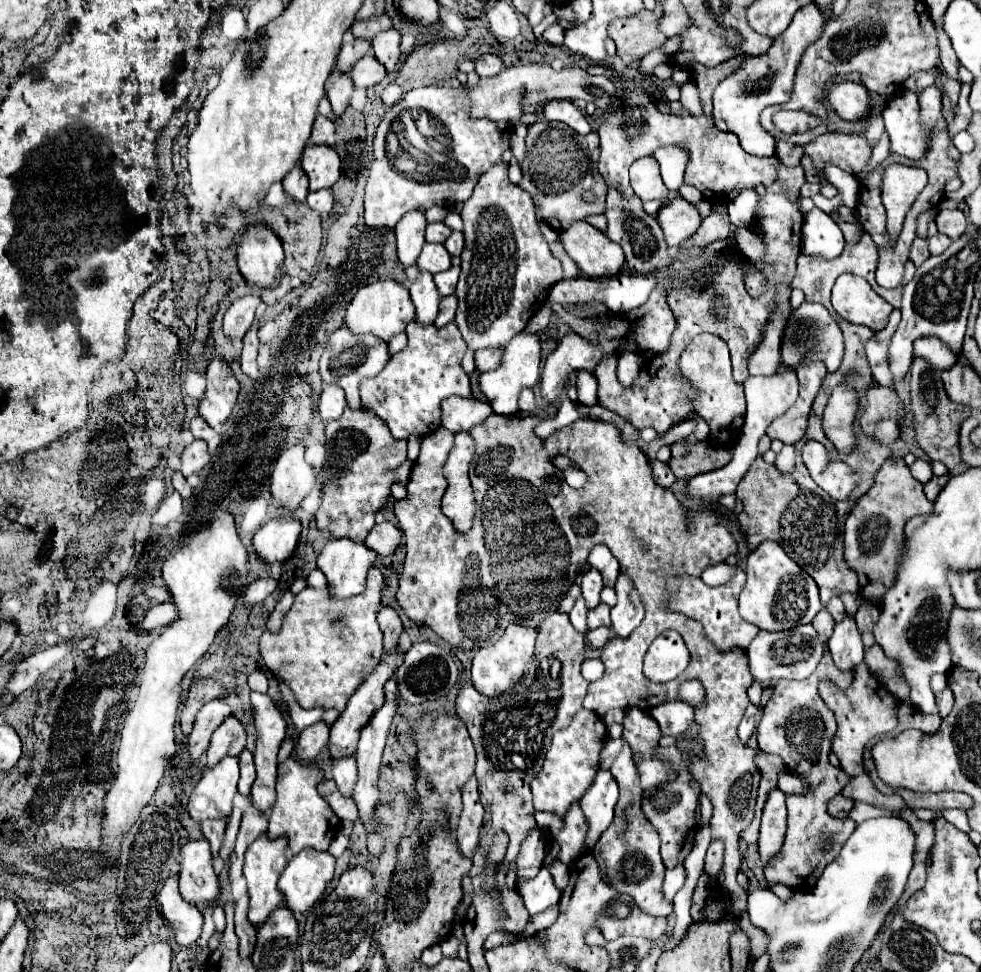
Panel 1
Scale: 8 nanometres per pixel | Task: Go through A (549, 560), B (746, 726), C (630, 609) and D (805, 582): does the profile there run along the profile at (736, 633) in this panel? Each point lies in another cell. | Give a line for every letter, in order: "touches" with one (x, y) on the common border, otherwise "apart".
A: touches (693, 617)
B: apart
C: apart
D: touches (738, 604)

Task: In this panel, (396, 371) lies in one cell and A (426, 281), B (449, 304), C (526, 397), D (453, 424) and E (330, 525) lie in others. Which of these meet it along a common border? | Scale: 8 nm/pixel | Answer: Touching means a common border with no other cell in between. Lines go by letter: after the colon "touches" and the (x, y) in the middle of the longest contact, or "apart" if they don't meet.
A: touches (422, 325)
B: touches (443, 326)
C: apart
D: touches (444, 399)
E: touches (385, 424)

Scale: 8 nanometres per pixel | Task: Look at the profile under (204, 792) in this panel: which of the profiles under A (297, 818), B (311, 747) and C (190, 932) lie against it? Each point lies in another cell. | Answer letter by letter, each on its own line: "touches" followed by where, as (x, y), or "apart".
A: apart
B: apart
C: apart

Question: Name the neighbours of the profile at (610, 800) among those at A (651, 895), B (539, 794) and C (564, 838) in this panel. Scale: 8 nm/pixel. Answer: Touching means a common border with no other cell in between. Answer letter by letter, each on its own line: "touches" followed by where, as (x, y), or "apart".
A: touches (614, 810)
B: touches (589, 786)
C: touches (587, 823)

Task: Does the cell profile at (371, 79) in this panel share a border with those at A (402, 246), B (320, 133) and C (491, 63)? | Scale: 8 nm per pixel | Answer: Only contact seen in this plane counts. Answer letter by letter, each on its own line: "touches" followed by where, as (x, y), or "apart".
A: apart
B: apart
C: apart

